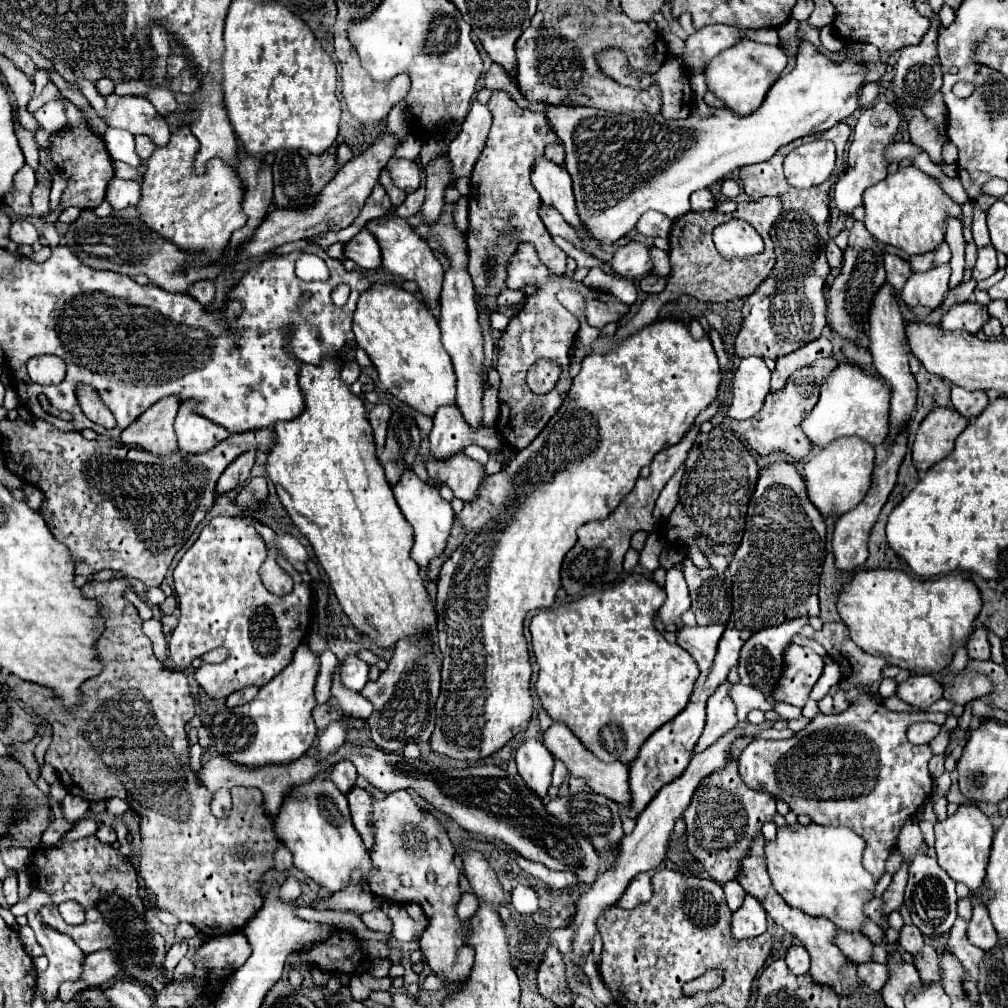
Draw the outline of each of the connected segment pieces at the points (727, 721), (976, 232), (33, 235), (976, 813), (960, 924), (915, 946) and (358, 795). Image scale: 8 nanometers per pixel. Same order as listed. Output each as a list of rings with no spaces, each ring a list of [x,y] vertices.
[[[722,683],[708,699],[706,705],[706,727],[694,747],[694,753],[704,751],[710,743],[714,743],[722,733],[730,731],[738,719],[736,719],[736,711],[734,711],[734,703],[728,695],[728,689],[732,685],[730,683]]]
[[[972,203],[974,207],[974,217],[972,217],[972,235],[974,235],[974,243],[976,245],[988,245],[990,237],[988,237],[988,227],[986,227],[986,213]]]
[[[16,219],[10,227],[10,239],[18,245],[32,245],[38,239],[38,231],[28,219]]]
[[[960,805],[954,815],[936,823],[934,829],[936,829],[936,853],[938,853],[940,867],[956,883],[964,883],[970,891],[978,891],[984,883],[986,863],[992,847],[994,827],[990,819],[974,805]]]
[[[958,917],[956,923],[954,923],[954,927],[950,929],[948,941],[950,941],[950,947],[952,947],[954,957],[962,963],[964,971],[970,975],[970,981],[978,983],[978,973],[980,973],[978,965],[980,965],[980,961],[984,959],[986,953],[984,953],[980,947],[972,945],[972,943],[968,941],[968,937],[966,937],[966,927],[968,927],[968,923],[966,923],[962,917]]]
[[[904,925],[904,929],[900,931],[900,945],[904,951],[908,951],[910,955],[918,955],[924,949],[924,937],[918,931],[918,927],[914,925]]]
[[[350,789],[348,793],[348,801],[350,801],[350,813],[352,813],[352,823],[354,827],[364,833],[364,843],[370,849],[370,833],[366,833],[366,825],[370,823],[370,793],[364,789]]]

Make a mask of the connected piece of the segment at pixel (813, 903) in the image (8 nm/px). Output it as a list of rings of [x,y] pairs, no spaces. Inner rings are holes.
[[[786,825],[778,827],[778,835],[774,841],[766,843],[766,867],[770,873],[770,879],[774,881],[776,891],[782,895],[782,899],[808,915],[826,917],[832,923],[836,923],[838,929],[844,931],[860,931],[862,925],[868,921],[864,907],[874,897],[876,891],[876,879],[864,869],[862,865],[862,853],[864,853],[866,841],[856,835],[850,829],[844,827],[822,827],[822,825]]]

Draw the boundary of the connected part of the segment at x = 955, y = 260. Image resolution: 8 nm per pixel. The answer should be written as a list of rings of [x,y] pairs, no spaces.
[[[948,217],[946,219],[946,237],[944,241],[948,243],[952,251],[950,267],[952,267],[952,277],[950,277],[950,287],[954,289],[962,281],[962,271],[964,271],[964,237],[962,237],[962,223],[958,217]]]

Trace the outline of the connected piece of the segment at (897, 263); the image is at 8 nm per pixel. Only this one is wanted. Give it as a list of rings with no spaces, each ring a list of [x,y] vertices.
[[[886,253],[884,255],[884,269],[886,269],[886,281],[896,289],[900,291],[906,283],[906,279],[910,277],[910,267],[904,259],[900,259],[898,255],[890,255]]]

